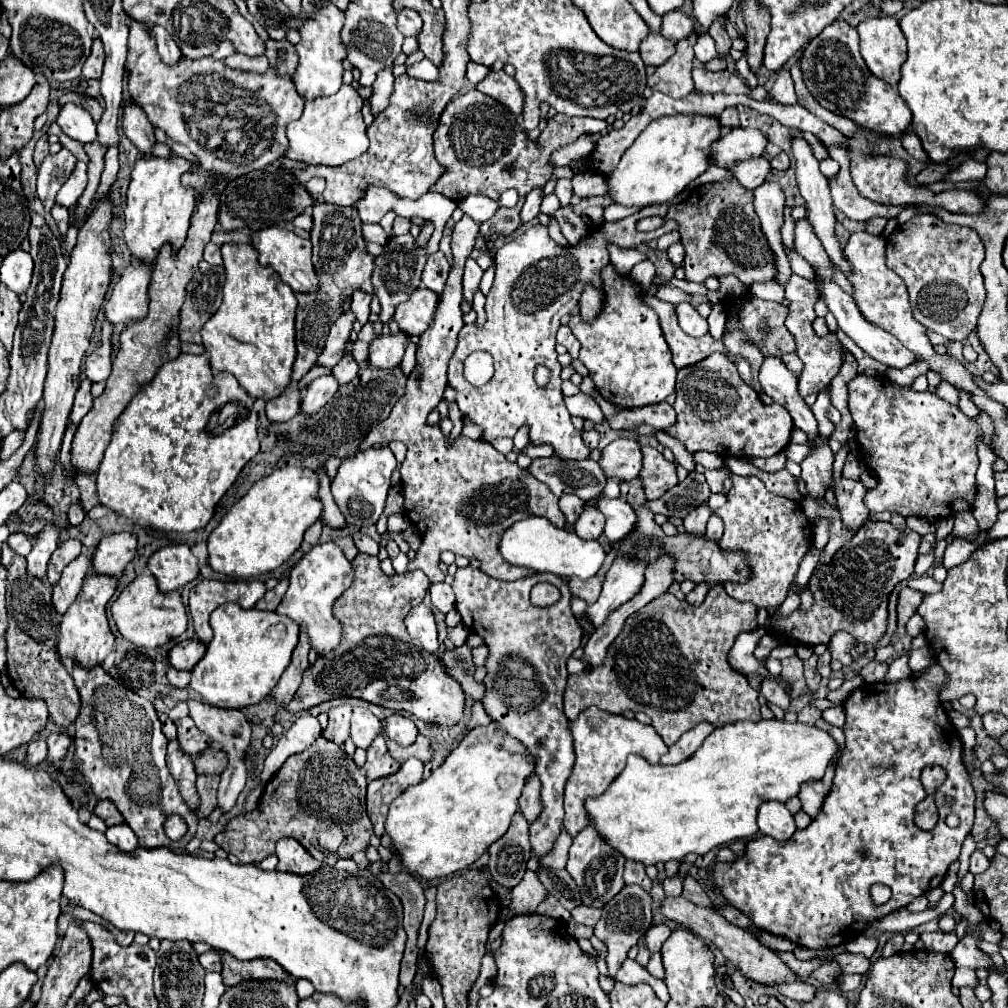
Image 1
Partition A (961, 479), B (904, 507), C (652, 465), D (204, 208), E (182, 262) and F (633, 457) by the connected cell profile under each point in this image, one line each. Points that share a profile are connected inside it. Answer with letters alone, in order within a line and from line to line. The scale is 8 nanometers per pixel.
A B
C
D E
F

